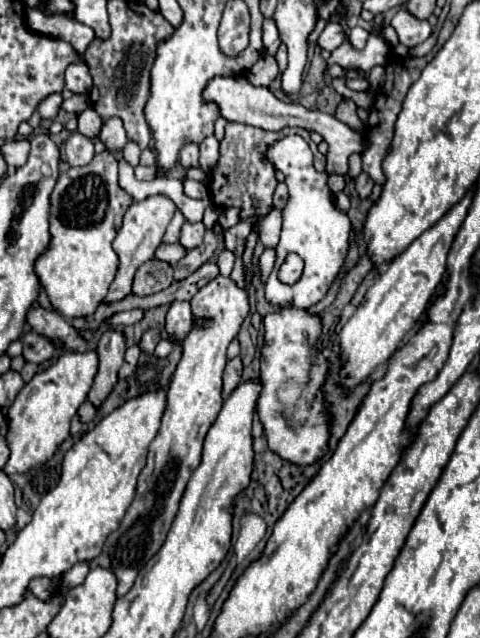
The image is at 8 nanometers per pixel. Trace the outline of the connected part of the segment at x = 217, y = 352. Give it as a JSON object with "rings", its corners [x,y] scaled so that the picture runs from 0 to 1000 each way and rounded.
{"rings":[[[452,433],[398,467],[398,483],[415,508],[381,533],[381,561],[348,608],[348,636],[335,671],[310,699],[306,727],[290,743],[281,781],[265,796],[252,824],[231,834],[219,850],[219,865],[231,875],[231,897],[244,906],[244,937],[269,928],[290,893],[340,856],[394,746],[419,724],[423,690],[465,636],[460,589],[473,567],[469,552],[519,492],[519,464],[515,455],[494,451],[481,436]]]}

